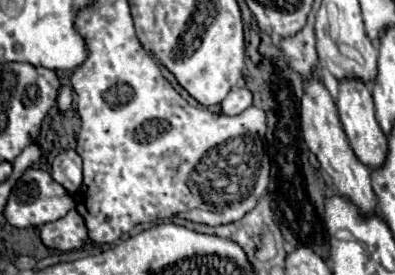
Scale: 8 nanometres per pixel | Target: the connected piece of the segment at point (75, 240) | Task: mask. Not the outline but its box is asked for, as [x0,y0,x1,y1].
[41,209,87,251]

